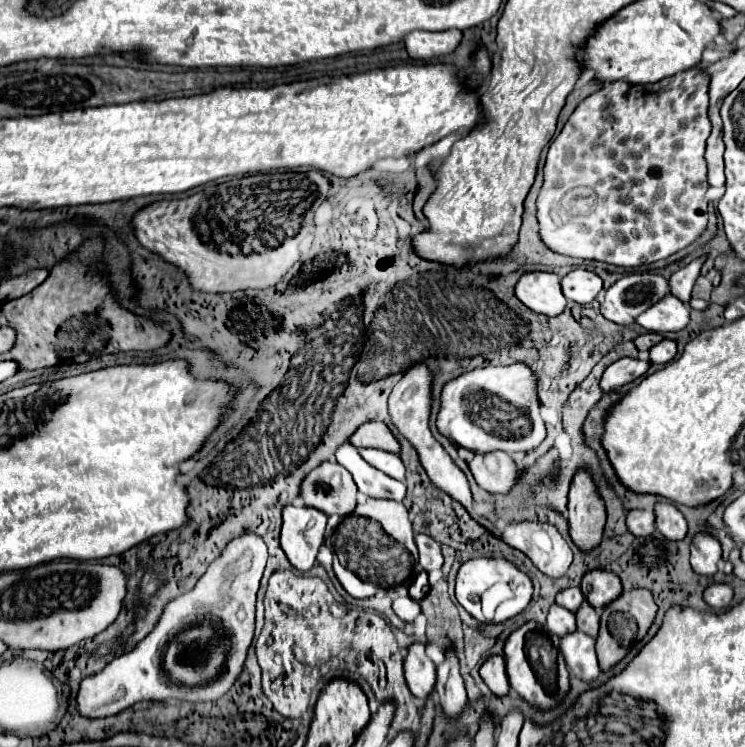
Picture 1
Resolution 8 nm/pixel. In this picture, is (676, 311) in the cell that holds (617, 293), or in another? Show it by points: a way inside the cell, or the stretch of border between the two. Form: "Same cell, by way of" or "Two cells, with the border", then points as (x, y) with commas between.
Two cells, with the border (635, 322), (635, 319), (642, 315), (642, 312), (649, 310), (652, 304), (658, 303), (658, 300), (661, 300), (669, 293)

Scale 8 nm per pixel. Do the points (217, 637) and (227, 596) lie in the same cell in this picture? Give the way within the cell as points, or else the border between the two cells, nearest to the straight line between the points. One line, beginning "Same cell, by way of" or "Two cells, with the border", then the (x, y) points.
Same cell, by way of (215, 619)

